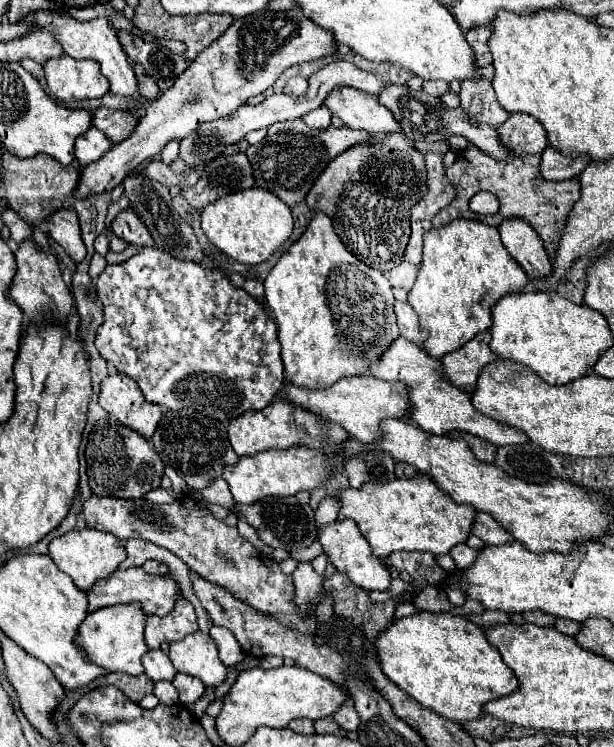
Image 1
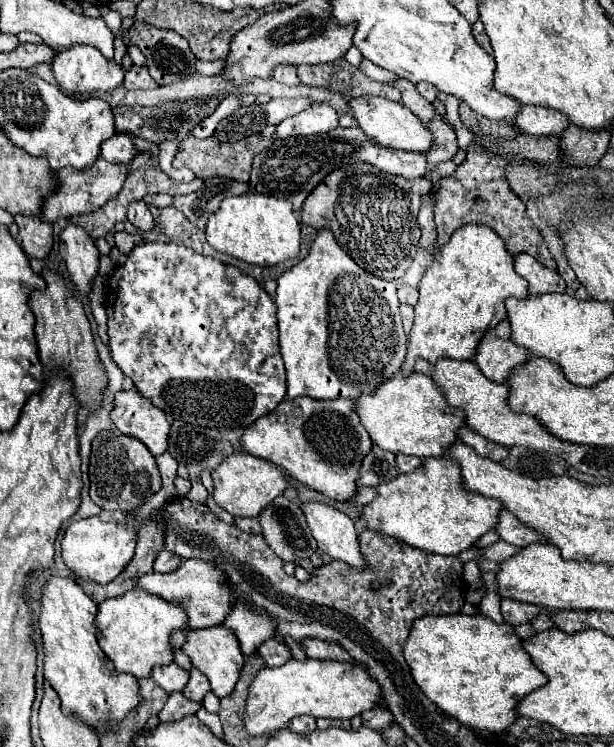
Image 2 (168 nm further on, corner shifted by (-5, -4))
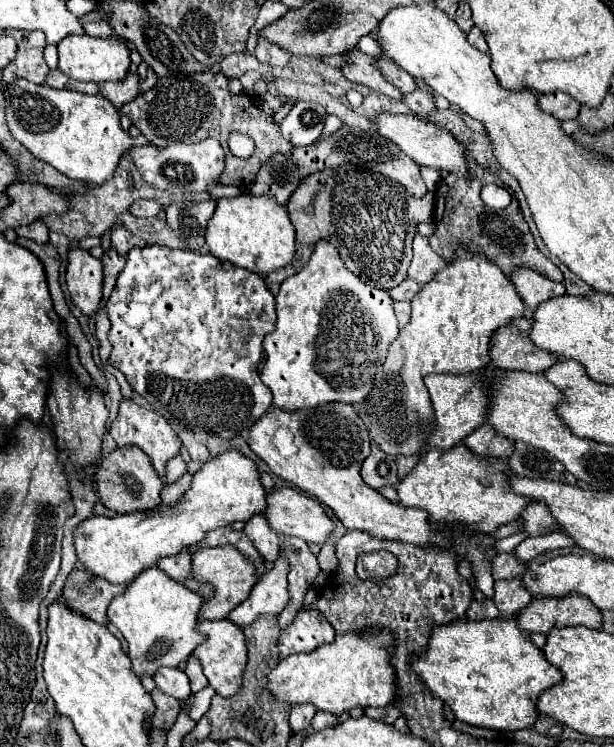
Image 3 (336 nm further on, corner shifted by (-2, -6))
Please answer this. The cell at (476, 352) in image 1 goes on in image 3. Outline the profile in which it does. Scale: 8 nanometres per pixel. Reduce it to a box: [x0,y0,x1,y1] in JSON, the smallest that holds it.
[492,318,558,374]

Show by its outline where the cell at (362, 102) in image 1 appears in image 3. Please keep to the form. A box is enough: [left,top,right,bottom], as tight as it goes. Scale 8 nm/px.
[376,114,468,176]

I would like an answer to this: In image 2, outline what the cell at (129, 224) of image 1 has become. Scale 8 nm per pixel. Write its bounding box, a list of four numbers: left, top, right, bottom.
[127,200,155,232]

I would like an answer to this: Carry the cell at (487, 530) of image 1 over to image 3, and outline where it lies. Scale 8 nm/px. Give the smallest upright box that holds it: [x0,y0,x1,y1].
[522,502,562,536]

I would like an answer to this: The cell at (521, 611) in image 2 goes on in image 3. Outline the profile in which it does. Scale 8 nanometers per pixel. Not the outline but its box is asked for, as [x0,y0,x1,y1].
[494,578,532,618]

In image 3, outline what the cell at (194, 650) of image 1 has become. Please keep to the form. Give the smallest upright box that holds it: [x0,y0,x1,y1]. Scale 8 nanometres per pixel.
[194,618,248,696]

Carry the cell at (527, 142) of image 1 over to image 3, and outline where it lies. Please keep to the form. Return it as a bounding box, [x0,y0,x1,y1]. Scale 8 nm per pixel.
[538,94,580,120]

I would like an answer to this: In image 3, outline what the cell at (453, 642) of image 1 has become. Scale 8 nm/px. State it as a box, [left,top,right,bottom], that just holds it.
[412,618,562,730]

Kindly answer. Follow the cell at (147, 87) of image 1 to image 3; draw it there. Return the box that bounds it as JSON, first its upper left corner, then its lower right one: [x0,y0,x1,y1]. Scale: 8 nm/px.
[98,74,140,108]

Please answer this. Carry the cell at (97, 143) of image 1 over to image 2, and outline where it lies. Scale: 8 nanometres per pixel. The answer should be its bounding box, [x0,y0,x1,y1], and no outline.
[101,134,137,162]

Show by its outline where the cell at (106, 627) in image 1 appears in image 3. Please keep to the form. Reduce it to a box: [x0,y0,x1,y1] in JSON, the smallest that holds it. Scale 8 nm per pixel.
[108,568,206,676]

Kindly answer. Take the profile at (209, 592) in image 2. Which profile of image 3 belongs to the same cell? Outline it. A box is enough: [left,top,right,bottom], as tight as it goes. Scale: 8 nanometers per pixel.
[192,544,258,620]

